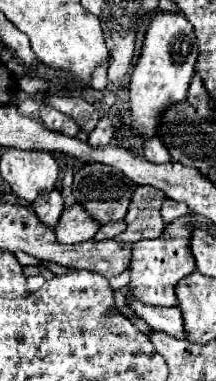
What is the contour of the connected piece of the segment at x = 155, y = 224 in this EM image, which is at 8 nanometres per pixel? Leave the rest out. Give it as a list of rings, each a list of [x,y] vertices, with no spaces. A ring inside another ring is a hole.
[[[137,186],[135,194],[131,198],[129,212],[125,216],[127,230],[119,234],[115,240],[117,242],[139,242],[147,238],[157,238],[161,236],[165,222],[159,214],[161,204],[163,204],[163,192],[151,186]]]

